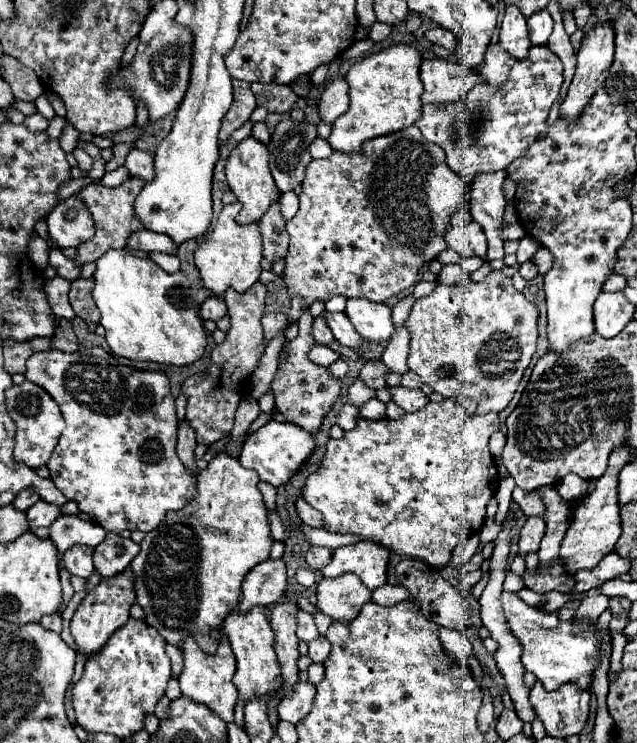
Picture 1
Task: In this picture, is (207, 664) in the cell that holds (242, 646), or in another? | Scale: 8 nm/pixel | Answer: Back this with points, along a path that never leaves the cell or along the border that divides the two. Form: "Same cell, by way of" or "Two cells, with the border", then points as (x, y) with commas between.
Two cells, with the border (220, 631), (225, 635), (225, 638), (229, 639), (236, 658), (236, 670), (232, 681), (237, 687), (239, 699)

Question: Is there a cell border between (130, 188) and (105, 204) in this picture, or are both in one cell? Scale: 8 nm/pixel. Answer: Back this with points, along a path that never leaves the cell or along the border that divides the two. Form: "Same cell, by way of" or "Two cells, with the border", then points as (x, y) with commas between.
Same cell, by way of (116, 194)

